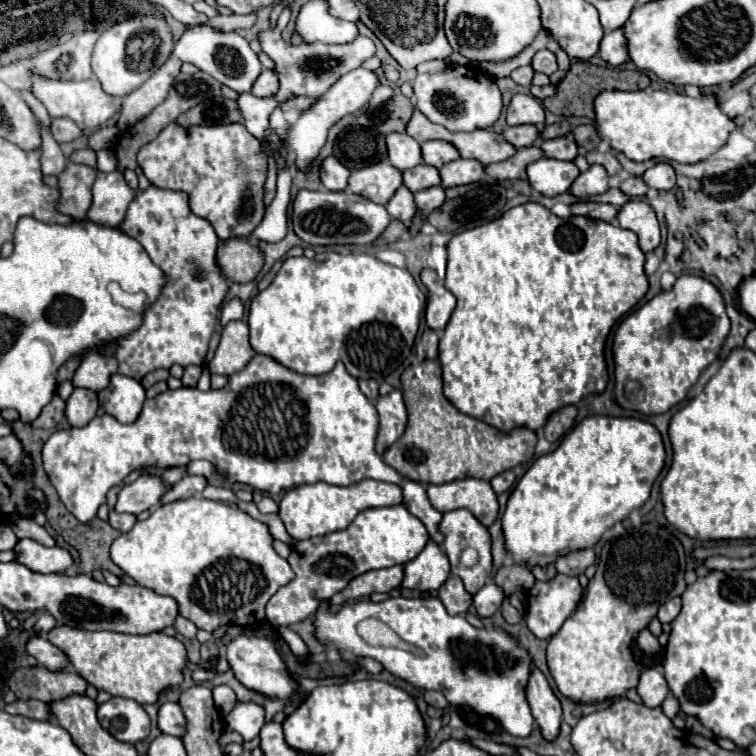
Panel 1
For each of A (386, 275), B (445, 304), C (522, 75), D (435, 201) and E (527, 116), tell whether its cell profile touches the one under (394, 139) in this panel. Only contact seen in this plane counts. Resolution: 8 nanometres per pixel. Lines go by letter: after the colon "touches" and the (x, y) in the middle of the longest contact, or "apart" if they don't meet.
A: apart
B: apart
C: apart
D: apart
E: apart

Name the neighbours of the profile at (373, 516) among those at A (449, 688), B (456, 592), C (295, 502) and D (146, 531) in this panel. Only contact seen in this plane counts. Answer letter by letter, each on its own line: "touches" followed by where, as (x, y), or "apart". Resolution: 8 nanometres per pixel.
A: touches (319, 607)
B: apart
C: touches (351, 521)
D: touches (280, 587)

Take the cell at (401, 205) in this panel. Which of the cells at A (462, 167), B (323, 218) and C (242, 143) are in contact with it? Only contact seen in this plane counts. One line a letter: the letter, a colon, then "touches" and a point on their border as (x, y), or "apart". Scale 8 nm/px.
A: apart
B: touches (388, 212)
C: apart

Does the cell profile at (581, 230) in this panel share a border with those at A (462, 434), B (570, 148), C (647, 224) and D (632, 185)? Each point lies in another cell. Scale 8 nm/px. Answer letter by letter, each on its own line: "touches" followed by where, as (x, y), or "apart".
A: touches (471, 415)
B: apart
C: touches (633, 233)
D: apart

